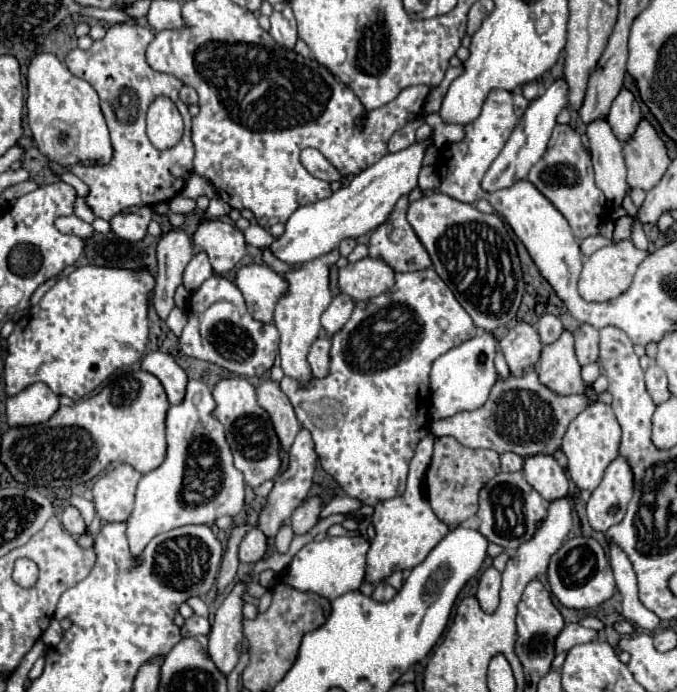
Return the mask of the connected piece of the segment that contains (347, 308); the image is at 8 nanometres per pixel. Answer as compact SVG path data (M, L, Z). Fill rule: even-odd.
M339 293L337 297L333 297L333 301L331 301L331 305L327 307L327 311L321 315L321 325L323 325L323 329L325 329L329 335L337 333L337 331L347 323L347 319L349 319L353 307L355 307L355 301L353 301L349 295Z

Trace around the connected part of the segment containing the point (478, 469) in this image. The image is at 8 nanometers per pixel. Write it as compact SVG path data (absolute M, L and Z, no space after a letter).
M437 437L431 465L427 469L427 493L435 515L449 527L457 527L477 513L479 491L501 471L499 453L491 449L469 449L453 437Z

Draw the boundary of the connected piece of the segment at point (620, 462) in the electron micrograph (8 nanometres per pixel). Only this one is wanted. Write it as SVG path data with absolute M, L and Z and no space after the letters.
M619 455L605 469L603 481L591 493L587 501L587 517L589 525L595 531L607 531L617 525L627 511L627 505L633 497L633 469L629 461Z

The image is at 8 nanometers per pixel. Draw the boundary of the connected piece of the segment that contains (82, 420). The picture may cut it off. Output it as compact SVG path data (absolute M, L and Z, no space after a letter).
M127 371L117 373L109 379L109 383L93 397L79 401L77 405L65 407L43 425L9 429L1 439L1 461L7 465L15 481L31 487L69 487L77 483L87 483L95 475L99 475L109 463L119 461L135 467L139 473L149 473L157 469L165 459L165 413L169 409L167 395L163 391L161 381L147 371Z

